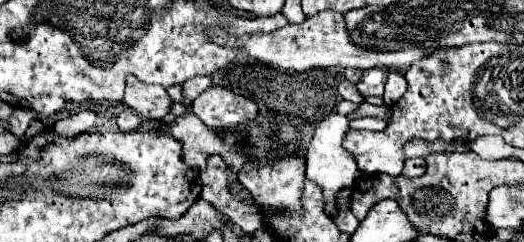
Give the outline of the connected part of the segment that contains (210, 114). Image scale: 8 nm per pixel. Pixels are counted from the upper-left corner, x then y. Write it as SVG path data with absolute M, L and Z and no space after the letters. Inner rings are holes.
M214 85L194 99L192 111L212 129L236 129L252 121L258 107L252 99Z

